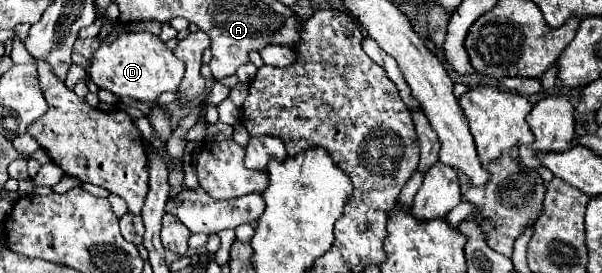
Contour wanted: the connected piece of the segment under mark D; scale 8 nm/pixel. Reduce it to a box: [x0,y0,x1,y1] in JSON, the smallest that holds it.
[90,31,184,103]

